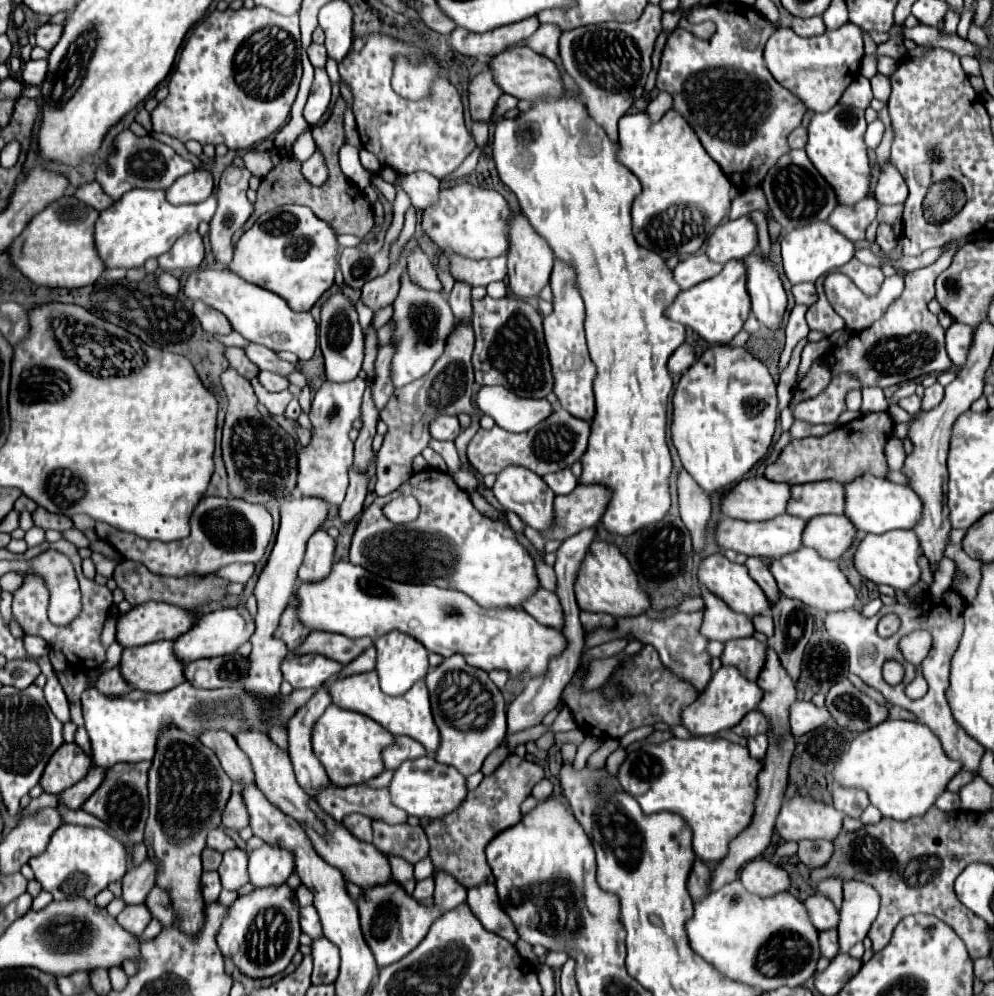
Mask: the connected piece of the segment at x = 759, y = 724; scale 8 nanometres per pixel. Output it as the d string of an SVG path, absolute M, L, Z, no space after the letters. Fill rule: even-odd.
M753 710L749 712L749 716L745 716L745 720L741 720L741 724L733 728L733 732L743 736L755 736L755 734L767 734L767 728L769 728L767 718L761 712Z

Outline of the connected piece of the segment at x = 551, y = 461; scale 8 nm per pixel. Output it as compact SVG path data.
M555 406L553 416L549 416L549 420L543 420L541 424L533 426L529 432L523 434L505 432L497 426L491 430L481 428L467 446L467 458L483 476L497 474L507 466L523 466L535 472L537 476L545 476L551 472L571 468L577 460L581 460L581 456L587 450L589 428L591 424L587 420L577 420L561 406Z

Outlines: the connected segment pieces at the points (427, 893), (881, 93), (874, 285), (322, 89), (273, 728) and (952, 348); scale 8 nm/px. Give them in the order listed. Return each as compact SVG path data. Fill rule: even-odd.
M433 878L419 880L419 882L417 882L417 888L415 888L415 892L413 892L413 898L415 898L415 900L431 898L431 896L433 896L433 890L435 890L435 886L433 886Z
M875 74L875 76L871 78L871 86L873 86L873 94L875 94L875 98L879 98L879 100L889 100L891 86L889 86L889 78L887 78L887 76Z
M851 258L845 266L839 268L839 272L849 276L853 280L853 284L867 296L875 296L883 284L883 280L885 280L881 268L865 266L857 258Z
M315 68L315 80L313 80L307 104L303 108L303 116L311 126L315 126L321 120L321 116L325 114L325 110L329 106L329 100L331 100L329 76L327 76L325 68Z
M269 724L269 738L279 746L279 748L287 748L287 730L277 726L277 724Z
M953 322L947 328L945 336L947 336L947 354L953 360L953 364L957 368L961 368L967 360L971 344L973 344L973 328L967 324L961 324L961 322Z

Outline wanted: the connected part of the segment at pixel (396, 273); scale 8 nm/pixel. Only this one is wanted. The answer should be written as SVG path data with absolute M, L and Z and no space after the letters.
M411 238L403 246L403 252L399 254L399 260L383 276L373 278L373 280L363 284L361 298L373 312L381 310L383 306L391 304L397 298L397 292L399 292L399 286L401 286L401 276L403 276L403 272L407 268L407 256L409 256L409 252L413 252L413 248L417 248L415 238Z

